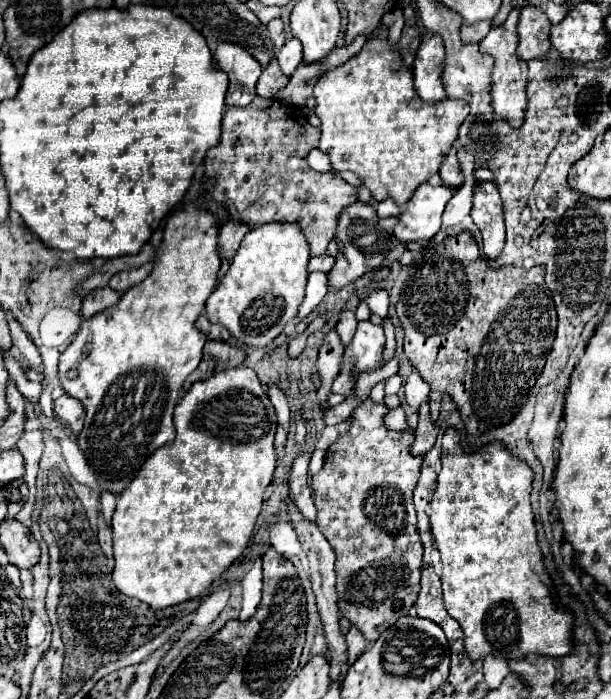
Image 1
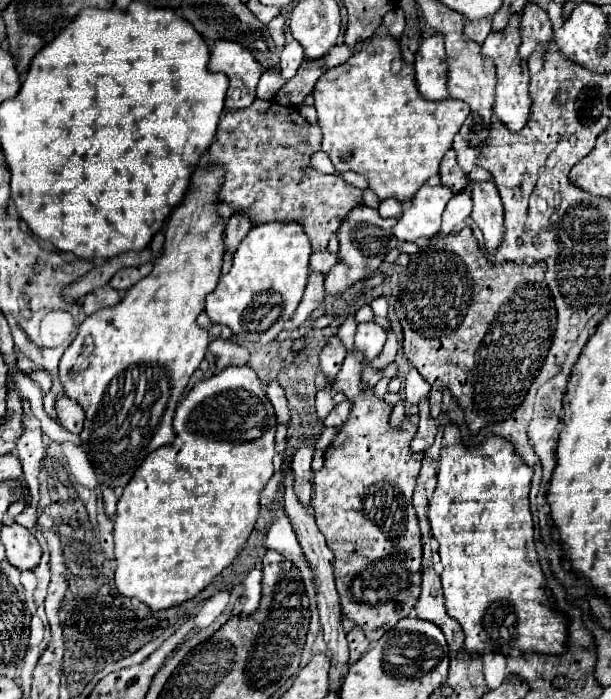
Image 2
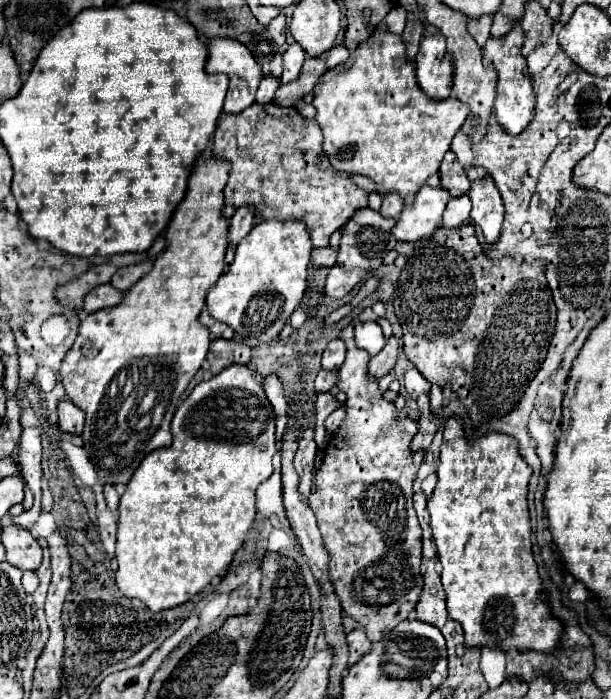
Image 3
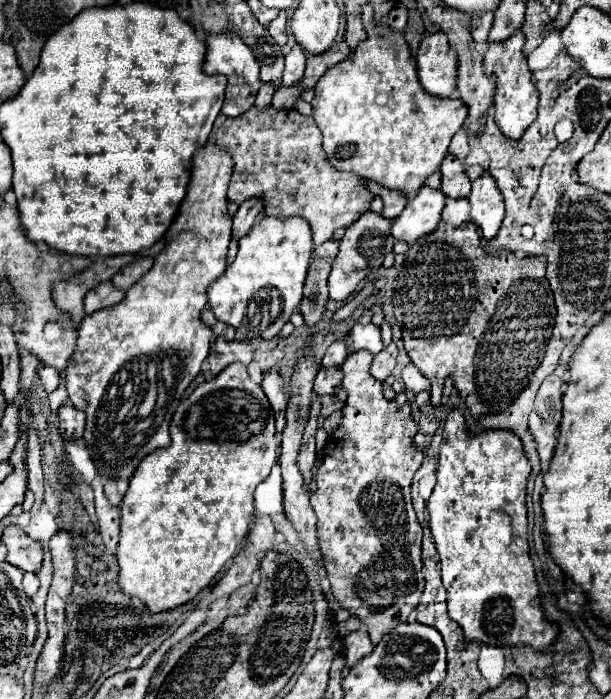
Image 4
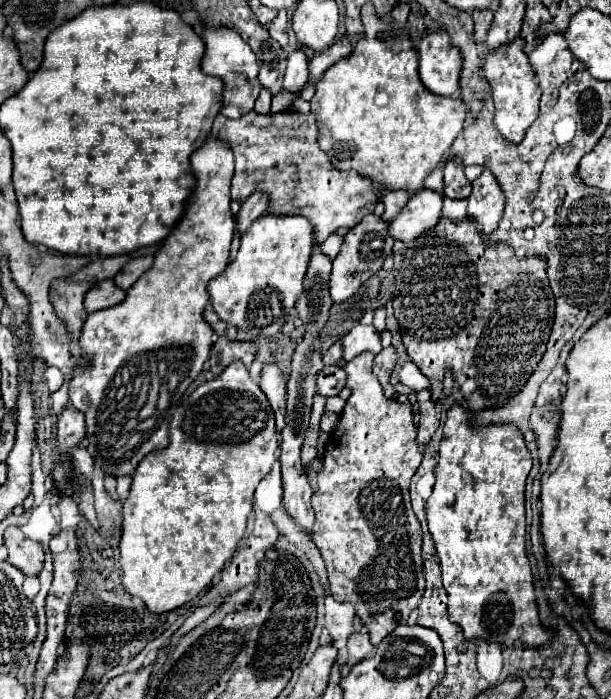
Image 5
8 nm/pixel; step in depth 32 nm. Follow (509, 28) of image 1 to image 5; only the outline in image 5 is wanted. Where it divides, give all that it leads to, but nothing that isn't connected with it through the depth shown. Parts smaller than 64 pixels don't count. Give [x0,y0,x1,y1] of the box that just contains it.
[484,36,540,144]

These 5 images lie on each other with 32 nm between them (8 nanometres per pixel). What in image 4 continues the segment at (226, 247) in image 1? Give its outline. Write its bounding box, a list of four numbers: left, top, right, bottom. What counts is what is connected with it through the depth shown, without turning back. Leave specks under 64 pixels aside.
[232,200,262,240]

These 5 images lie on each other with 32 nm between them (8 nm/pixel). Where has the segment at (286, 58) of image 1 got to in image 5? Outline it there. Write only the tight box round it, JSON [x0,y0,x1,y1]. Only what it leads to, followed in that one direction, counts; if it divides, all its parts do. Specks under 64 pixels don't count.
[284,48,308,92]

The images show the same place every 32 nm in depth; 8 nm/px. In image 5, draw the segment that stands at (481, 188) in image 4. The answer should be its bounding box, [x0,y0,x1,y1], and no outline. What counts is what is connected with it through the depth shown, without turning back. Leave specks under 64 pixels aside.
[468,170,504,236]

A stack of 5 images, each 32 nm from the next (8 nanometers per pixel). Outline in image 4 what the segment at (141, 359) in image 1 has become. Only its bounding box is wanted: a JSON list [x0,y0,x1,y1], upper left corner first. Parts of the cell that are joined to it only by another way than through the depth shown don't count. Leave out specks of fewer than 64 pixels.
[62,148,232,480]

